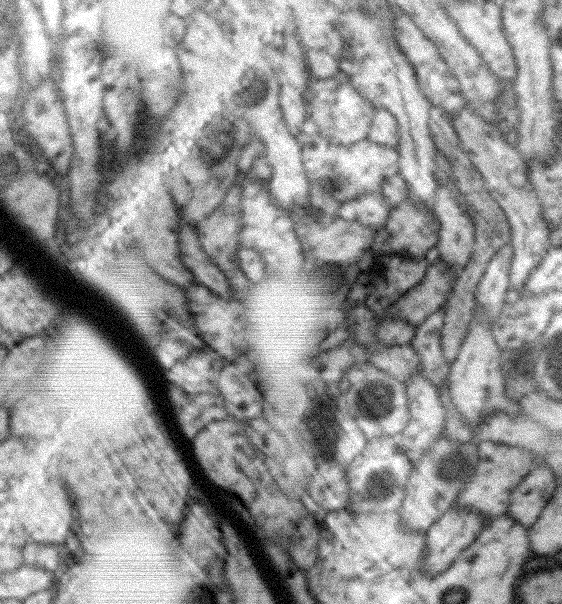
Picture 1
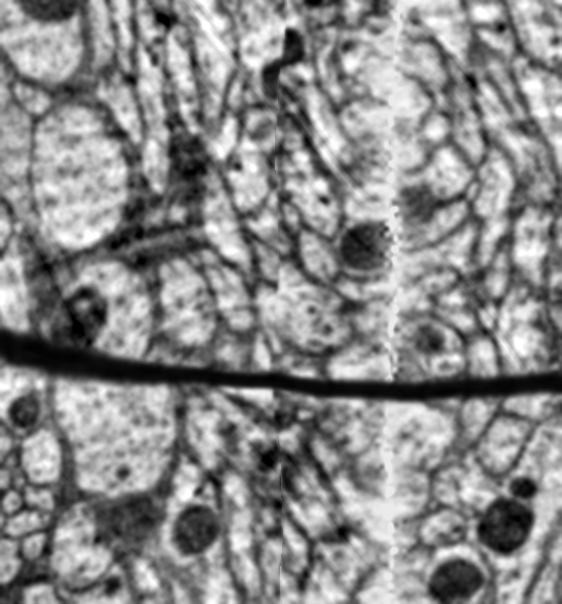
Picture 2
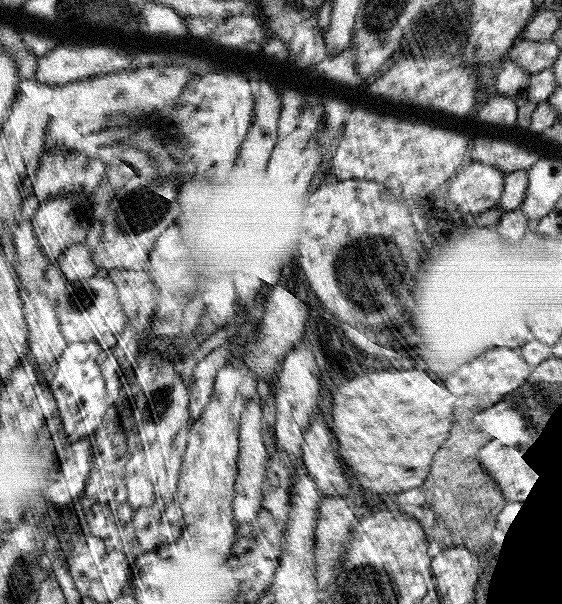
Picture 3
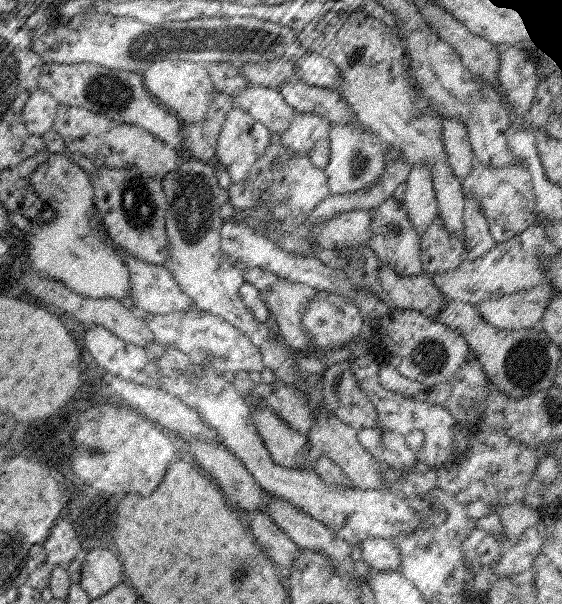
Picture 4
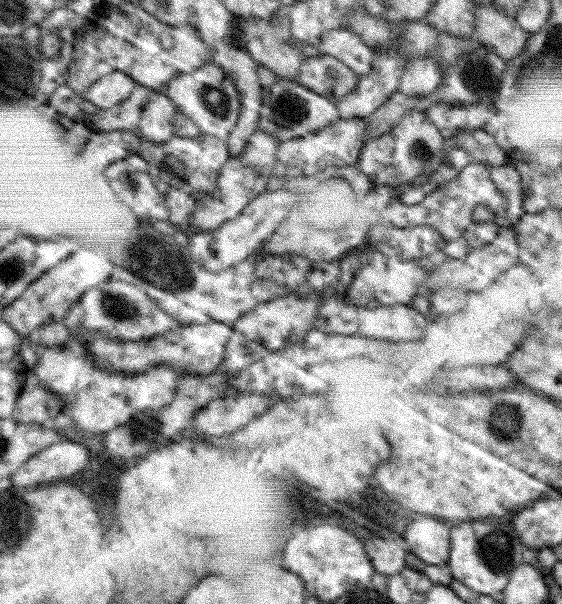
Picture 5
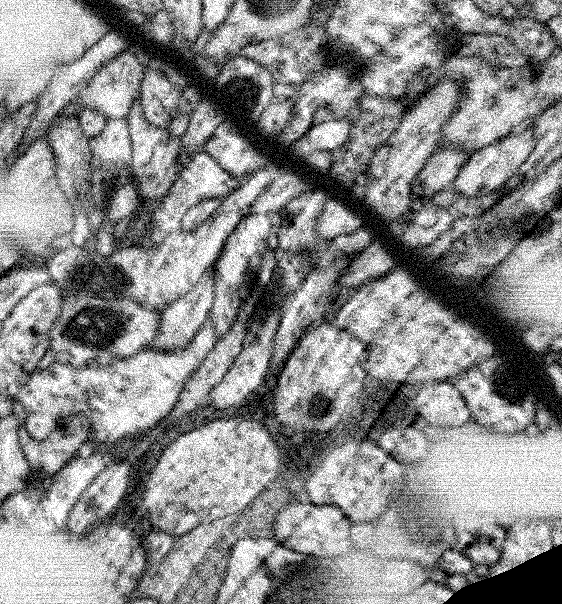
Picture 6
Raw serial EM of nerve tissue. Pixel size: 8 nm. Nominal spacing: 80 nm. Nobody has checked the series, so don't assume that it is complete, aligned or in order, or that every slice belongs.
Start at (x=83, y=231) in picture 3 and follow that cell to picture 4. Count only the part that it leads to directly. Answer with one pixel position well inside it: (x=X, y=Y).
(x=358, y=155)

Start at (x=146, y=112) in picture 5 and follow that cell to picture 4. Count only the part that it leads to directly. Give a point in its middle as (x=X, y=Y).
(x=305, y=131)

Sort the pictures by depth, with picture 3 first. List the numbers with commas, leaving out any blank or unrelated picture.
3, 2, 1, 6, 4, 5

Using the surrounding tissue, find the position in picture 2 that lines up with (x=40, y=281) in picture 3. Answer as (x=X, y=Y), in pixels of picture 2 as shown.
(x=450, y=133)

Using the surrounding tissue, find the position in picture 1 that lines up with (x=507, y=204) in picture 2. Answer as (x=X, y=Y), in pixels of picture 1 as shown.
(x=462, y=270)

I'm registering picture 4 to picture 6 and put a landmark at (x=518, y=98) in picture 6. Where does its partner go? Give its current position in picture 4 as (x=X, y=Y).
(x=456, y=594)

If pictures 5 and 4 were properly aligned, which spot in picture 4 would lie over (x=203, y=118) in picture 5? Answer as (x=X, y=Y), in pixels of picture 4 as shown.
(x=338, y=158)

